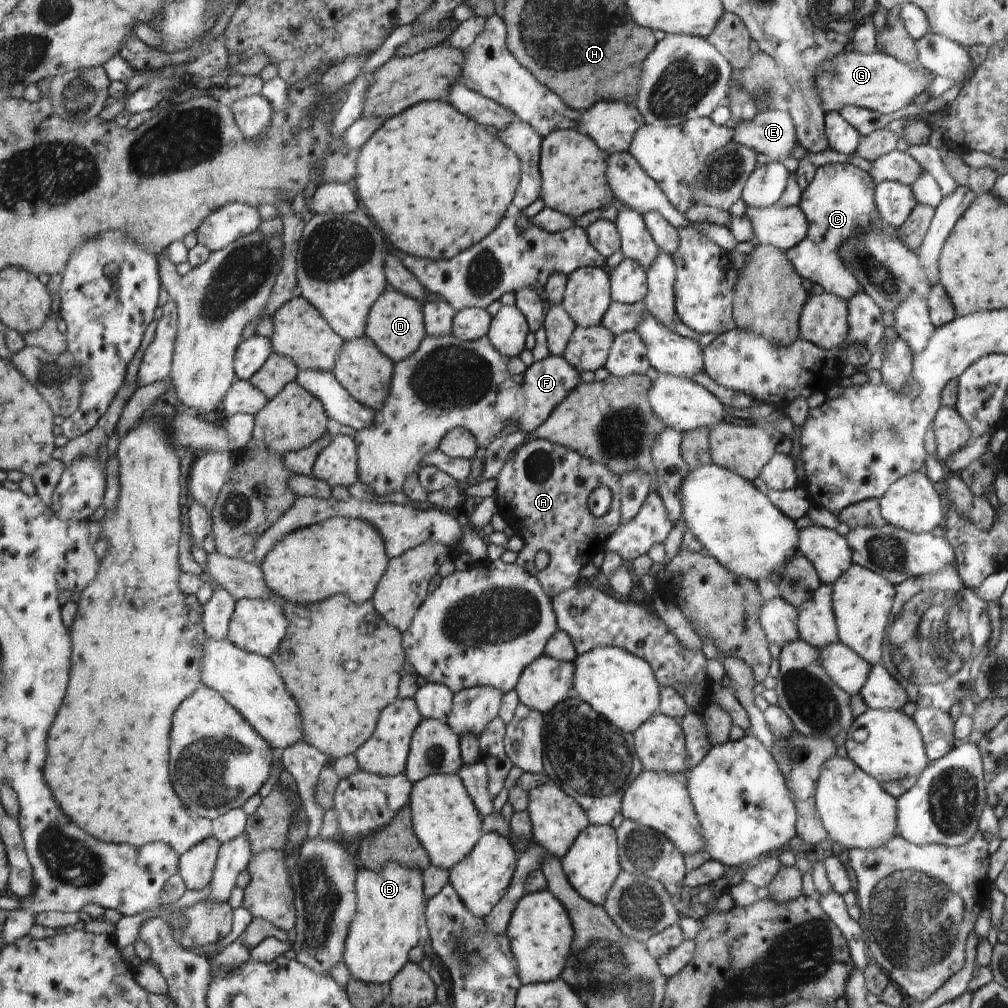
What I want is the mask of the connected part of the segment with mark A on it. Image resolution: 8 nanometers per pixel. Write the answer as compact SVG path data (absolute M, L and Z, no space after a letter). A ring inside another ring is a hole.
M532 437L512 452L496 479L497 486L493 497L495 498L497 513L504 519L507 526L512 528L513 534L519 536L523 542L523 547L518 552L515 563L526 569L532 576L537 577L551 599L578 585L579 581L582 580L579 576L580 570L597 553L603 552L604 546L607 546L607 541L619 528L621 517L619 511L621 484L619 478L613 475L607 466L584 458L564 445ZM597 486L606 486L606 488L610 488L613 494L612 506L601 517L592 515L588 507L588 496ZM540 551L549 554L549 563L543 569L535 564L535 556Z

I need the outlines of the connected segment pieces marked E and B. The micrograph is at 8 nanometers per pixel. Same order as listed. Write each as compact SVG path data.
M785 108L757 111L750 122L730 126L737 143L768 156L771 161L788 158L798 141L794 121Z
M399 862L383 864L377 871L360 868L355 878L357 896L356 914L349 926L345 940L343 961L350 974L365 983L393 982L396 976L406 966L408 952L418 942L418 912L424 906L424 890L422 890L422 870L408 868Z

